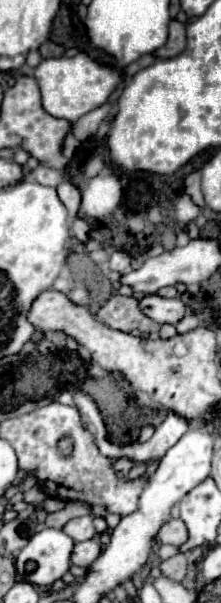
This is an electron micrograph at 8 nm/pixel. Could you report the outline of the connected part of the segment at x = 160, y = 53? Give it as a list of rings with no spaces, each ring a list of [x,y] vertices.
[[[170,21],[170,35],[164,47],[154,51],[156,57],[176,57],[184,51],[186,47],[186,25],[180,21]]]

